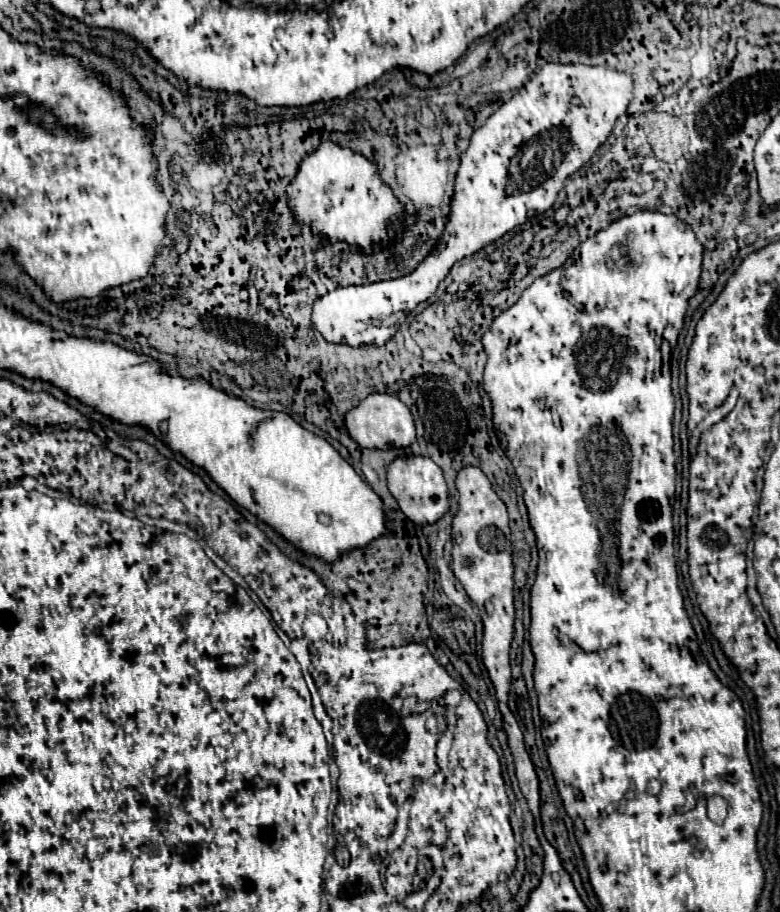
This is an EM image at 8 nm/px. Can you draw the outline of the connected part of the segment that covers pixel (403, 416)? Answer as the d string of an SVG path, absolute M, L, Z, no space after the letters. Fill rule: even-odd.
M370 394L366 396L358 406L346 412L344 416L344 426L350 434L350 438L360 446L360 448L404 448L410 446L416 440L416 430L414 430L414 420L406 404L402 404L396 396L390 394Z

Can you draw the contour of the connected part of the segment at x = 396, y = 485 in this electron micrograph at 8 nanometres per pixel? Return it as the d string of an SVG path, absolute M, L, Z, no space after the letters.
M406 456L392 460L388 466L388 490L396 498L400 510L414 524L432 524L442 518L450 506L442 470L426 456Z

